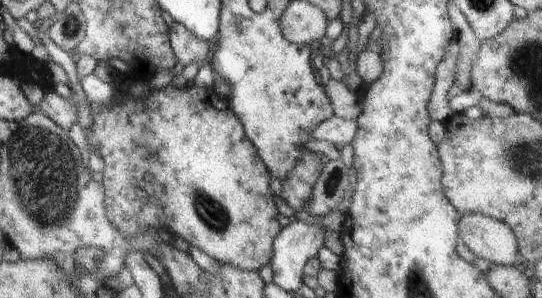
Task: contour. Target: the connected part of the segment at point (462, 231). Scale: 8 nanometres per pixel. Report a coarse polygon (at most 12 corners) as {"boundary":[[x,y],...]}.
{"boundary":[[465,213],[457,234],[477,258],[515,266],[504,222]]}

